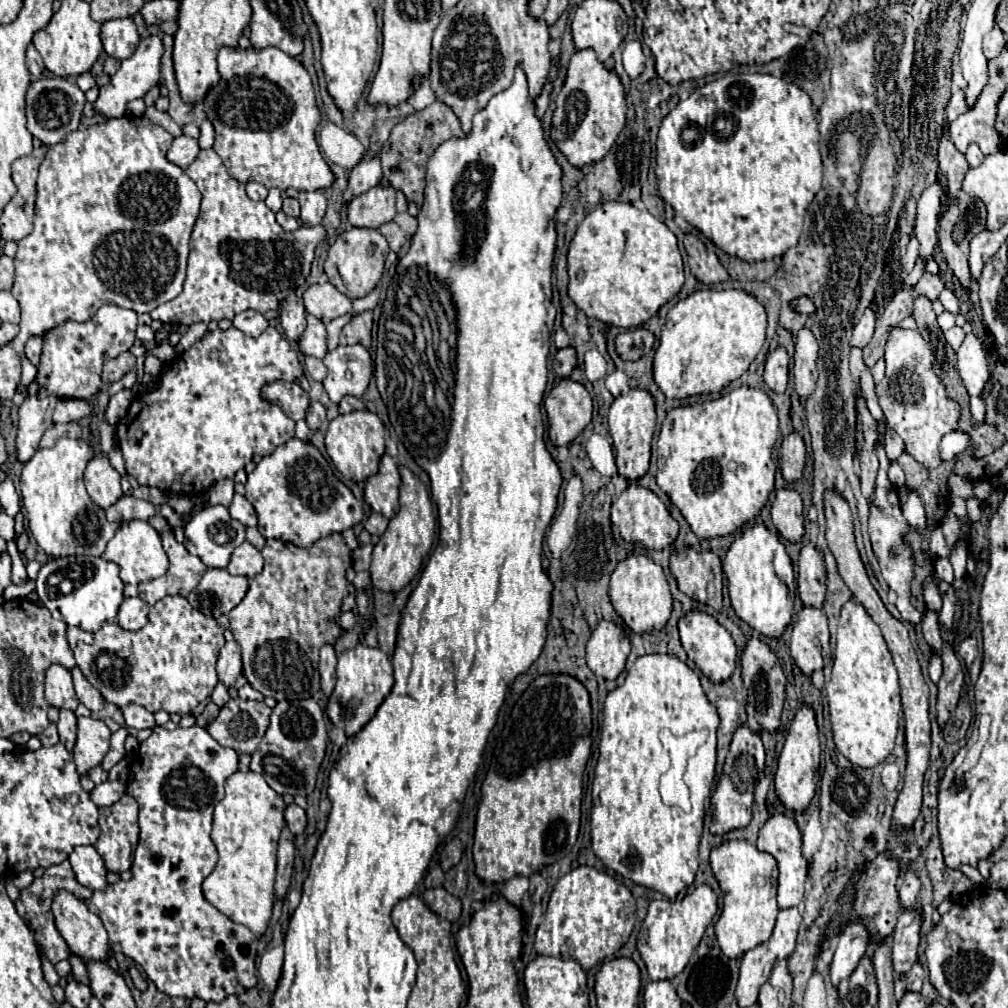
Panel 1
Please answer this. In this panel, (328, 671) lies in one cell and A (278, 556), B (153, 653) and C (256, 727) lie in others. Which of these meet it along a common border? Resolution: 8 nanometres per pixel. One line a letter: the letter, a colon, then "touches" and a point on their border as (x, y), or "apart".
A: touches (318, 662)
B: apart
C: apart

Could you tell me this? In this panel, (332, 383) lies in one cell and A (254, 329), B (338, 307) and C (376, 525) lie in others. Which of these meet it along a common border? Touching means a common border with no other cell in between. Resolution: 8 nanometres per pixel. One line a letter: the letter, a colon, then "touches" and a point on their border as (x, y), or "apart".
A: apart
B: apart
C: apart

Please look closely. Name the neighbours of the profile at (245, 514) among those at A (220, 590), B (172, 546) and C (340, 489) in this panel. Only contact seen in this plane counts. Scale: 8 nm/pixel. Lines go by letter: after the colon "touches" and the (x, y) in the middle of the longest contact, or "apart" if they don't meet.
A: apart
B: apart
C: touches (254, 509)

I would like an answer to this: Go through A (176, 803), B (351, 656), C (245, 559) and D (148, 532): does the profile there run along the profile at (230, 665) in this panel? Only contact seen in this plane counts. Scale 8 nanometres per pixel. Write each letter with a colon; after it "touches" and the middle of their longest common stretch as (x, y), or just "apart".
A: apart
B: apart
C: apart
D: apart

